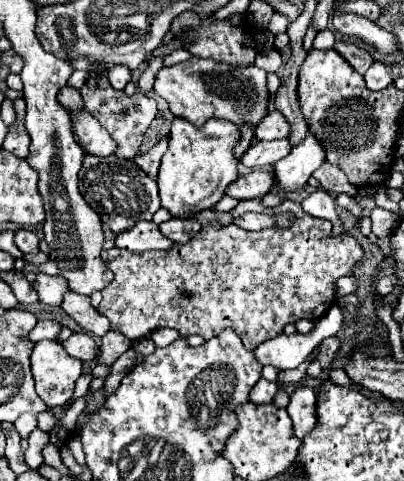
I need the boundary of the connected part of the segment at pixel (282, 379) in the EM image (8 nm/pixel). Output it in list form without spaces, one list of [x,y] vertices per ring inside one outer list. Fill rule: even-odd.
[[[316,347],[314,351],[308,356],[306,361],[299,365],[296,369],[279,371],[277,376],[277,383],[280,387],[287,385],[298,385],[301,383],[306,375],[307,368],[312,360],[318,355],[319,348]]]

